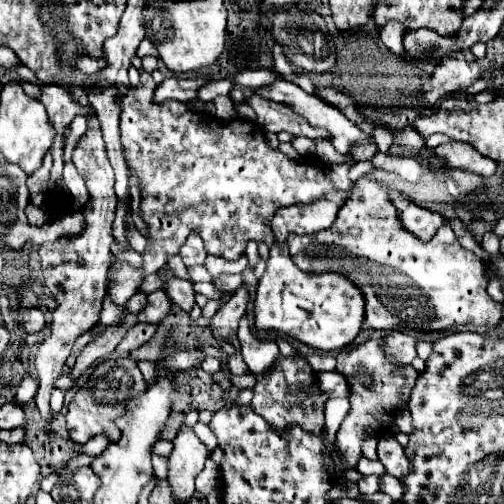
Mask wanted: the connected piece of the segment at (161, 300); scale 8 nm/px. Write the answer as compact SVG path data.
M158 289L148 295L148 307L144 307L144 311L138 315L138 321L160 323L168 311L170 311L170 299L162 289Z

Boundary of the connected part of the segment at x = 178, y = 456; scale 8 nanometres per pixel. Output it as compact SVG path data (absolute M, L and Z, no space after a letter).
M182 427L174 439L174 451L168 457L168 479L172 479L174 495L186 501L194 495L194 477L202 471L208 459L208 447L196 437L192 427Z

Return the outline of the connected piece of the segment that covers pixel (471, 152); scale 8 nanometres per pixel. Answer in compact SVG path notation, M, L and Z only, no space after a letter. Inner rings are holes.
M450 141L446 145L438 145L432 149L438 159L442 159L448 167L472 171L478 175L492 175L496 171L496 161L480 155L470 143Z

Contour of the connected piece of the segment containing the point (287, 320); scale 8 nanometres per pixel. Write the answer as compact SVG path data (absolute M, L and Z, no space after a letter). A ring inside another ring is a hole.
M272 257L272 271L264 271L262 279L258 281L258 291L254 301L254 325L260 335L268 335L274 331L320 351L338 351L354 341L354 337L362 329L362 319L364 319L362 293L356 289L356 285L352 285L352 281L338 277L334 273L310 275L300 271L290 261L280 261L280 265L274 265L274 257Z

